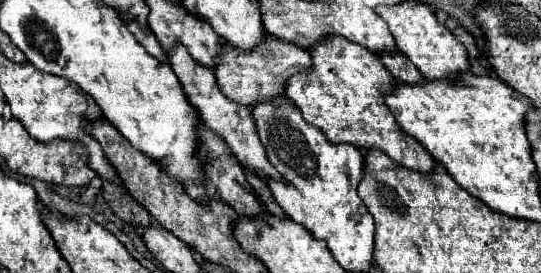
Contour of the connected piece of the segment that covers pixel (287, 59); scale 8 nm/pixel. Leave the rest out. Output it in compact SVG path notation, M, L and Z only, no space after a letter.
M269 37L263 45L259 45L249 53L237 51L231 45L223 43L219 63L215 65L215 77L221 93L227 95L231 101L239 105L249 105L249 103L257 105L257 103L277 101L279 97L285 97L285 83L289 81L289 77L307 69L311 69L309 51L297 45L291 45L287 41Z

